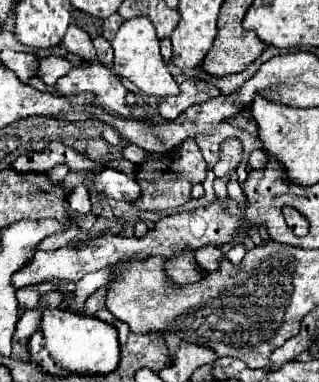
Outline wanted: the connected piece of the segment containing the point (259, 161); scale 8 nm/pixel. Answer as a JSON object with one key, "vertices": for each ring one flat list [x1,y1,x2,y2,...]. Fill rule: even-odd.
{"vertices":[[255,150,249,157,249,166,251,169,264,169,268,161,268,156,262,150]]}

